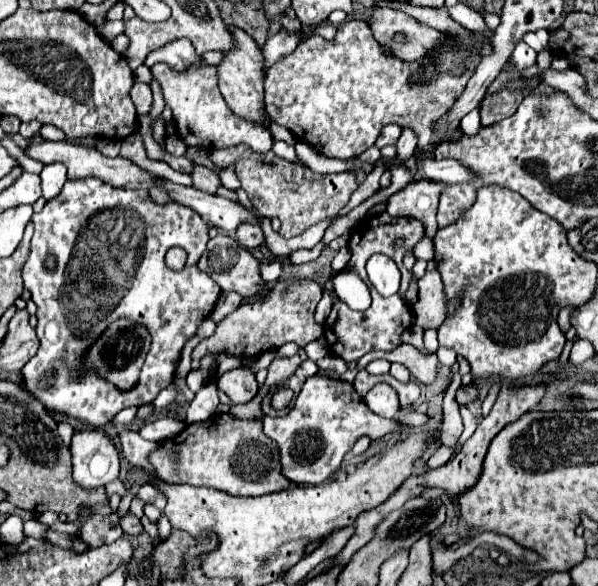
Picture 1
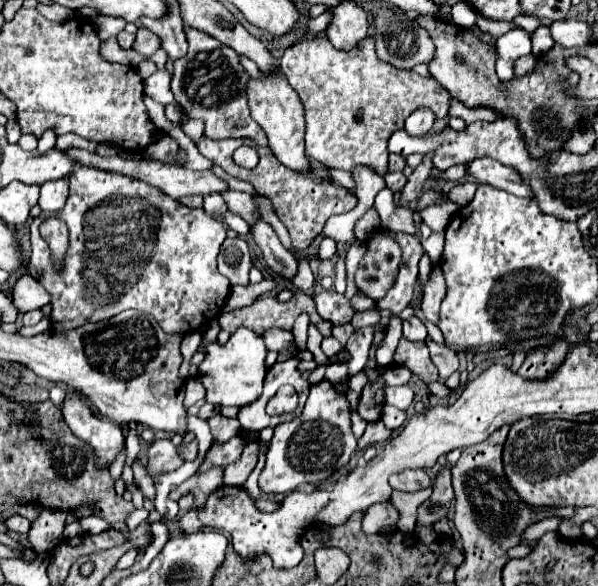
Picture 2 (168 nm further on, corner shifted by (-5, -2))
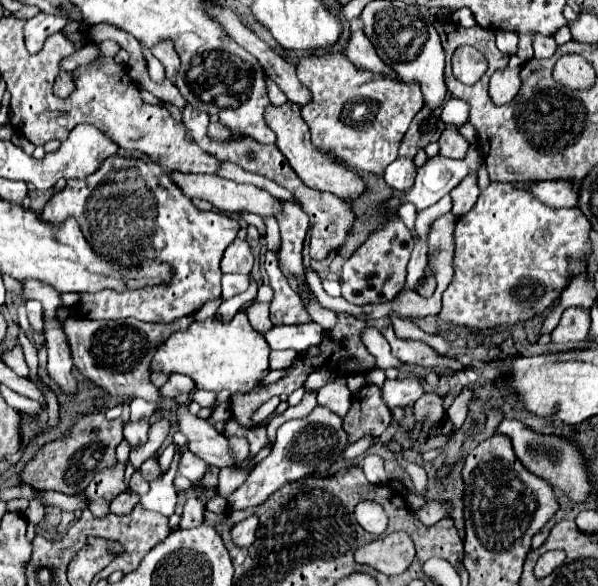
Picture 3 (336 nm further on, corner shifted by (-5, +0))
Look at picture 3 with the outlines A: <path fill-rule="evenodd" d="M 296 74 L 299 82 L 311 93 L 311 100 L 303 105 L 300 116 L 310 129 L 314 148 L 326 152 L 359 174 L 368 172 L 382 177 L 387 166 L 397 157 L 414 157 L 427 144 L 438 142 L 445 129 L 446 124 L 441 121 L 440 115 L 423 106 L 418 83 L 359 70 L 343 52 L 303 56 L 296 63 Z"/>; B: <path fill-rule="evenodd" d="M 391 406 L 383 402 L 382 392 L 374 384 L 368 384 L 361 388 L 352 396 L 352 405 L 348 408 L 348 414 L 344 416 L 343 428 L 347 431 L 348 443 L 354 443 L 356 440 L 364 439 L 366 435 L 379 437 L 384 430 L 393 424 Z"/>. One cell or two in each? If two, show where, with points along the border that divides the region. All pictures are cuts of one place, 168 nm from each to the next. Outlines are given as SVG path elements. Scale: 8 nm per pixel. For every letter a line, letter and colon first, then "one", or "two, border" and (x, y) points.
A: two, border (423, 106), (412, 118), (402, 135), (397, 151), (398, 156)
B: one

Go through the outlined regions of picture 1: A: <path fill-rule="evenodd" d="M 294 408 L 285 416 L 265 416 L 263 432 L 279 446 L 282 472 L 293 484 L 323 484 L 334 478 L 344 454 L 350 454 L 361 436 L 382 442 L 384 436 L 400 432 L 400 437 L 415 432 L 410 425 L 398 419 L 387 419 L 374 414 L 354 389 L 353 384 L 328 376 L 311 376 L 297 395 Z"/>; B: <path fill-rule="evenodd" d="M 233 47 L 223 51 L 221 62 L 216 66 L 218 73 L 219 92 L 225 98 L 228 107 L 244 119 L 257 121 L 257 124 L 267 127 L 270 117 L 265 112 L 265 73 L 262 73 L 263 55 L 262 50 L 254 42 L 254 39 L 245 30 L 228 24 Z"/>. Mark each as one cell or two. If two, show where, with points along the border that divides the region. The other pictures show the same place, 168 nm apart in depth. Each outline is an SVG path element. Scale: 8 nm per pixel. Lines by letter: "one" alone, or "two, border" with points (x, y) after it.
A: one
B: one

